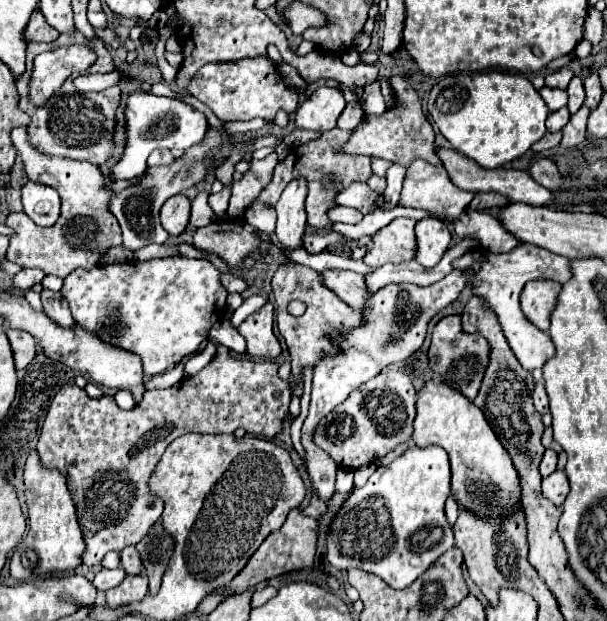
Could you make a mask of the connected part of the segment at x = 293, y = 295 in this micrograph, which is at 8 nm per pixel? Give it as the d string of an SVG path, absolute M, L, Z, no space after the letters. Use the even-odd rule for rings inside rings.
M292 261L280 263L278 271L272 277L272 289L274 289L274 297L276 297L276 311L278 311L278 329L280 335L286 339L286 345L290 349L290 357L292 357L292 373L302 377L302 369L314 367L316 359L332 353L332 343L328 339L332 329L352 329L360 325L360 315L348 307L342 299L336 297L336 293L332 293L328 287L324 287L324 283L320 281L318 273L312 271L306 265L298 265ZM292 301L304 301L306 303L306 313L302 317L292 317L286 313L286 305Z

